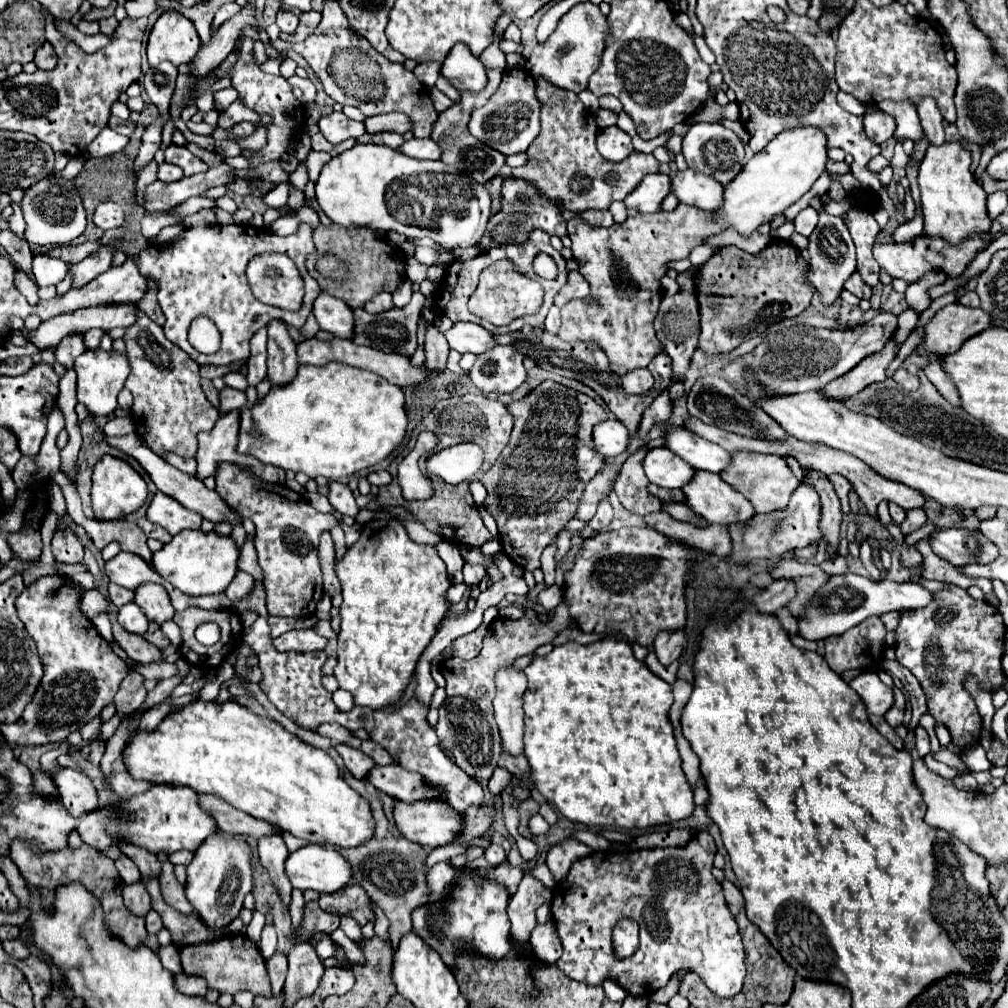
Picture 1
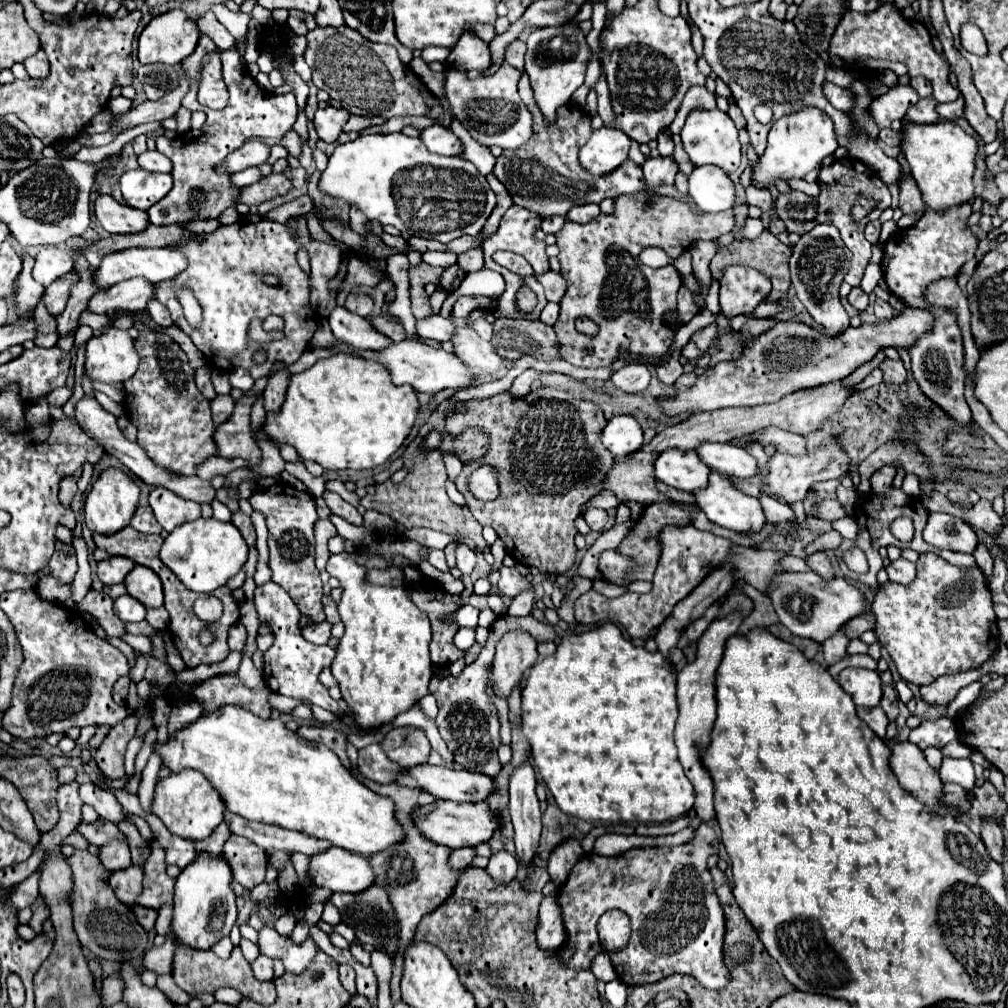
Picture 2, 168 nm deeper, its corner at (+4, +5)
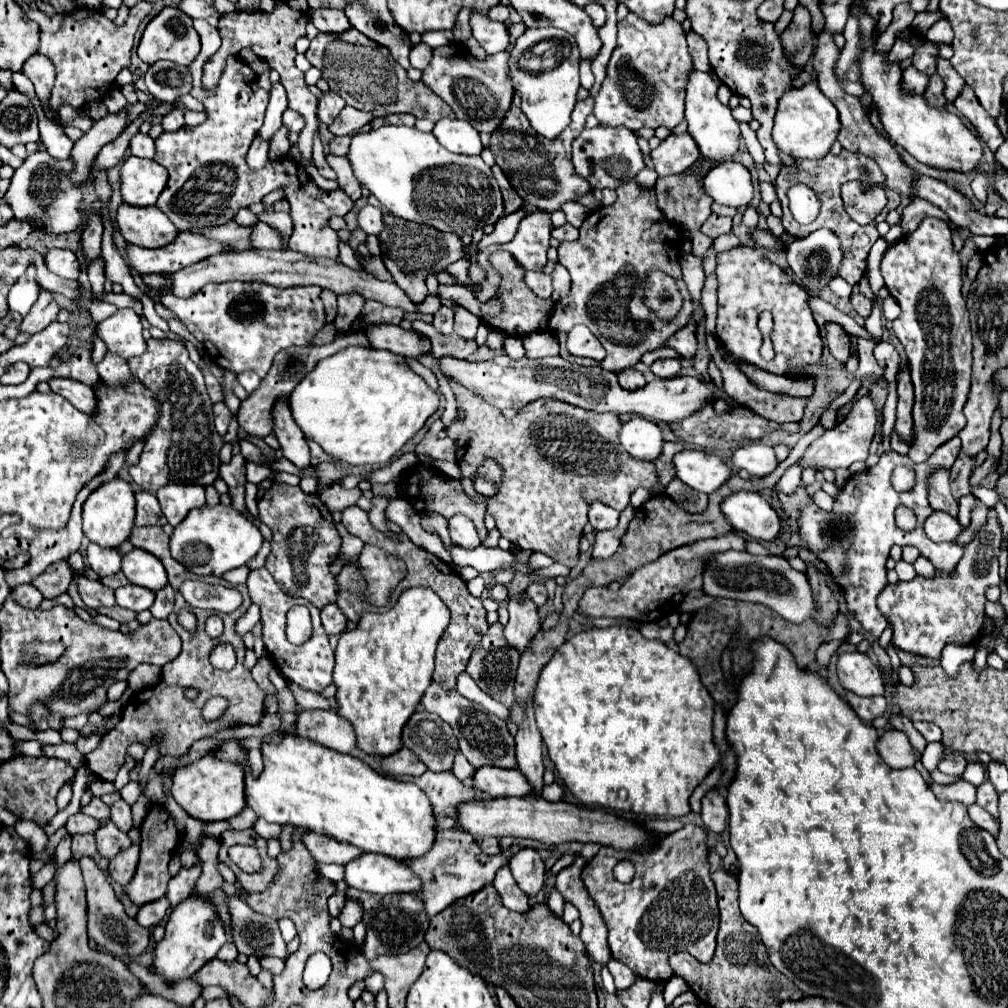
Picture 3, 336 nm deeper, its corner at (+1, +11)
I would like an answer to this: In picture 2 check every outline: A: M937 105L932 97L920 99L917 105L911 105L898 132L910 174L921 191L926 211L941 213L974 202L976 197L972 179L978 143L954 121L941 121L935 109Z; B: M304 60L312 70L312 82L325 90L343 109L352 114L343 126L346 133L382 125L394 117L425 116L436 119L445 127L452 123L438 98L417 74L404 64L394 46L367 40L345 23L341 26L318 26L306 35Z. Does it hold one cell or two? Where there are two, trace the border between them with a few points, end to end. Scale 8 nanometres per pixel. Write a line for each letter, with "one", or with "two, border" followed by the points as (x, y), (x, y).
A: two, border (940, 120), (933, 123), (909, 122), (904, 127), (901, 136)
B: two, border (352, 115), (378, 115), (386, 120)

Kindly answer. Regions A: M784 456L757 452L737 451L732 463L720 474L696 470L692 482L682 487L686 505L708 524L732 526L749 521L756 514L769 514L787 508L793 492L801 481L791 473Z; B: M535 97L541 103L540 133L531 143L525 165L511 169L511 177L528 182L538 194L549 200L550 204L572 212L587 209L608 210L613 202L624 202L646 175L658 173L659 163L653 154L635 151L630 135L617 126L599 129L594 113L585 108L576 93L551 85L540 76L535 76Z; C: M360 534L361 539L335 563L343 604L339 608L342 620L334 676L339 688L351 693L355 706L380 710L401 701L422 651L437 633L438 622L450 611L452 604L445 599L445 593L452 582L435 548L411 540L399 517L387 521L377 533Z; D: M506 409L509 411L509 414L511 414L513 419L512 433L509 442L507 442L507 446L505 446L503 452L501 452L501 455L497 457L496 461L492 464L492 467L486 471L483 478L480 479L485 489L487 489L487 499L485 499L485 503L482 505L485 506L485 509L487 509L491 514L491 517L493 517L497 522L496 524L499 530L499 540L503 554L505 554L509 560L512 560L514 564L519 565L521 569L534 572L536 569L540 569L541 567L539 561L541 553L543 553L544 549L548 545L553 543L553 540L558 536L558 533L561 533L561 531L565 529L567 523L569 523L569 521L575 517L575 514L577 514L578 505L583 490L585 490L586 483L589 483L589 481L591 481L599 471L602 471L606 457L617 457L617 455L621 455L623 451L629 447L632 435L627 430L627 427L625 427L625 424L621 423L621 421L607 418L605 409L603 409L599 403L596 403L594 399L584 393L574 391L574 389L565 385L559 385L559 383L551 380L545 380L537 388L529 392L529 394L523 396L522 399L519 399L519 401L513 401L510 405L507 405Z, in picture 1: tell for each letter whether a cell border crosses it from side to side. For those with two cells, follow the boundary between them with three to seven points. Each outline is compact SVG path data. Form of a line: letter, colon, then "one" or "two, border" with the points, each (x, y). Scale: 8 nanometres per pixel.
A: two, border (720, 474), (724, 480), (735, 490), (738, 490), (752, 504), (756, 513)
B: two, border (599, 129), (595, 135), (595, 148), (606, 161), (621, 162), (634, 150)
C: one
D: two, border (607, 418), (599, 422), (592, 429), (594, 447), (605, 457)

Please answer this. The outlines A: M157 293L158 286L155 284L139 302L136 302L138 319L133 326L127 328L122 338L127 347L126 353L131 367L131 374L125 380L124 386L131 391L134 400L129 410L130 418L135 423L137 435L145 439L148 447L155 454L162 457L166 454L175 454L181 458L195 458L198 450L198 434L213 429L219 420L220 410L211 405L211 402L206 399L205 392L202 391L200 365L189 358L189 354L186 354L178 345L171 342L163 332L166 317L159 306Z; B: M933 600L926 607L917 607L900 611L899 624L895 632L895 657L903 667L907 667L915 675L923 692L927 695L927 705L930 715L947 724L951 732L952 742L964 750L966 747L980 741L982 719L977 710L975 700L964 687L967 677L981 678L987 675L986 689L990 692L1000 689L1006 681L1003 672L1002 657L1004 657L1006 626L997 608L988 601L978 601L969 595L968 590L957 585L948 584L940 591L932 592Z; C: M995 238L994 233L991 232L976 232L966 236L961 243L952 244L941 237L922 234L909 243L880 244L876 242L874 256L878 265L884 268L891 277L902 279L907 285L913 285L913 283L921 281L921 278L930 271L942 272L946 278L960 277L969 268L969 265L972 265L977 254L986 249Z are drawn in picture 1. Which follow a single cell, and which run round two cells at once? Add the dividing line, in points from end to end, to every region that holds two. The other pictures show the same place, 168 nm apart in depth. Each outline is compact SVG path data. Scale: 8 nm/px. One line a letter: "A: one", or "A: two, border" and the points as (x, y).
A: two, border (138, 310), (142, 310), (162, 327)
B: one
C: one

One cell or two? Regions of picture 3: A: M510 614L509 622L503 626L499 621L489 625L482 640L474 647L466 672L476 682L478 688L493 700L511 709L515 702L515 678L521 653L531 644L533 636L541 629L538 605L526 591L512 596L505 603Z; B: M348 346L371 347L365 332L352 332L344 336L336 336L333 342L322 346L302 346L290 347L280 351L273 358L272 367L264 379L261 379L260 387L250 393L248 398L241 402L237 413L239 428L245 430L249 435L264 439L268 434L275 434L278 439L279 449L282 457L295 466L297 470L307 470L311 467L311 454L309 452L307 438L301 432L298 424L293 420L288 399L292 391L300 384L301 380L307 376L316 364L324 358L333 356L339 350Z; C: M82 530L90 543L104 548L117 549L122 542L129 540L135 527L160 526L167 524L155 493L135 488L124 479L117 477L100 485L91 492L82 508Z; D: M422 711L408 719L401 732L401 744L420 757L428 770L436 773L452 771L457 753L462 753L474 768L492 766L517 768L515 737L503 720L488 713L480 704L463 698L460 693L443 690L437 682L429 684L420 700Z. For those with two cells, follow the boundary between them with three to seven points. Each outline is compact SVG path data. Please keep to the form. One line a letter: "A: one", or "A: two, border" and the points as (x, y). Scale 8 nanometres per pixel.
A: two, border (505, 626), (502, 631), (504, 638), (521, 652)
B: two, border (287, 400), (281, 398), (275, 404), (272, 424), (273, 432)
C: two, border (135, 490), (133, 519), (135, 526)
D: two, border (422, 710), (436, 713), (451, 728), (458, 741), (459, 752)

